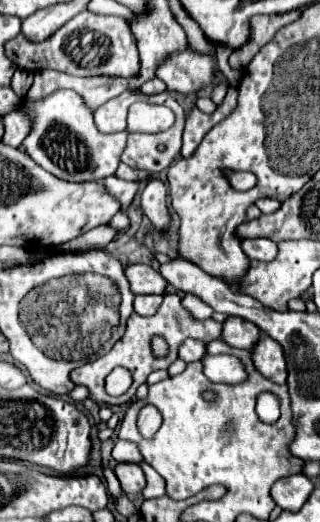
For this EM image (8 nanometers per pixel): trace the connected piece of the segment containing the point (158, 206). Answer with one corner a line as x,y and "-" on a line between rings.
148,181
148,185
142,191
142,209
156,231
166,233
170,229
170,211
166,205
166,187
162,181

